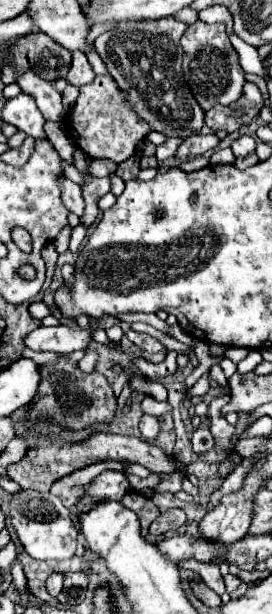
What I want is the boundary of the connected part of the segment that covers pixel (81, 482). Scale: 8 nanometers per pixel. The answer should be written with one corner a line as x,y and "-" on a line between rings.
101,461
101,463
95,463
95,465
89,465
89,467
83,467
79,469
77,473
71,473
63,479
59,479
53,487
51,487
51,493
61,497
63,505
65,507
73,507
79,499
79,495
85,493
87,485
103,471
125,471
125,465
119,463
119,461

